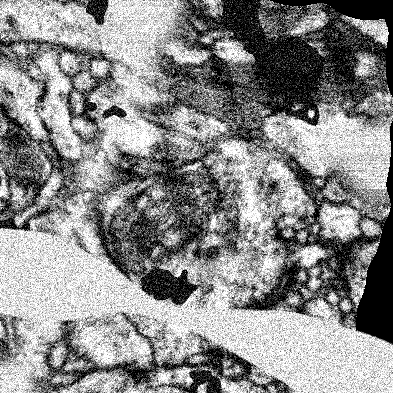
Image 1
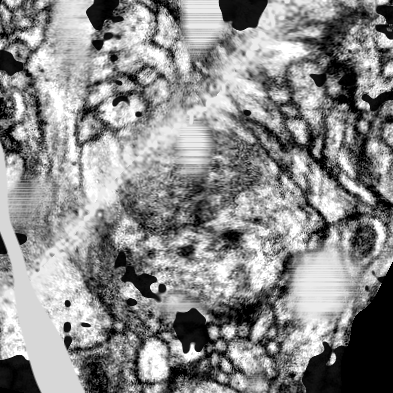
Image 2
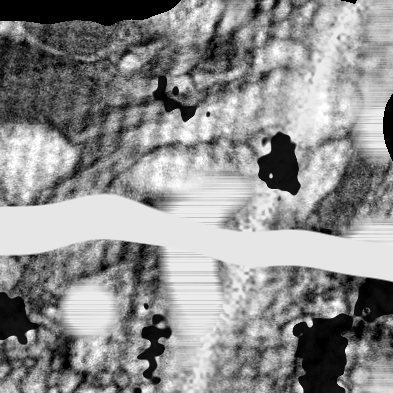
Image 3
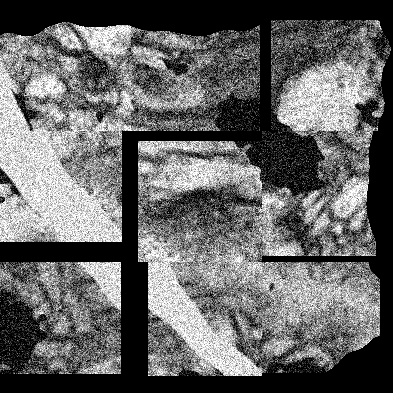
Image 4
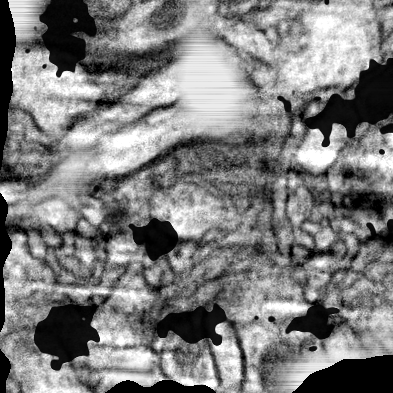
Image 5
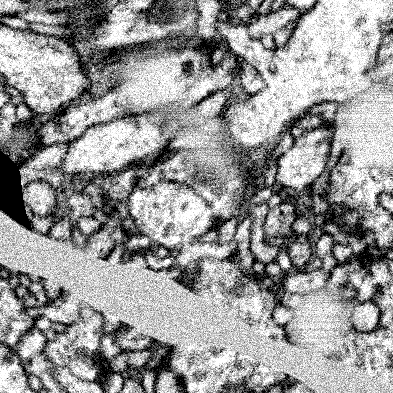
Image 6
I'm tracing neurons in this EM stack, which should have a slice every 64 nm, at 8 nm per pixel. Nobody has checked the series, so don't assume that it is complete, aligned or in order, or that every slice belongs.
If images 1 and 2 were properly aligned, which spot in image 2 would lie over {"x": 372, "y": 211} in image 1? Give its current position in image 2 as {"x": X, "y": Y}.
{"x": 136, "y": 382}

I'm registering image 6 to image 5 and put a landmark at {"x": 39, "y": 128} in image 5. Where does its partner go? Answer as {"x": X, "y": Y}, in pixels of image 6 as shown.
{"x": 31, "y": 109}

